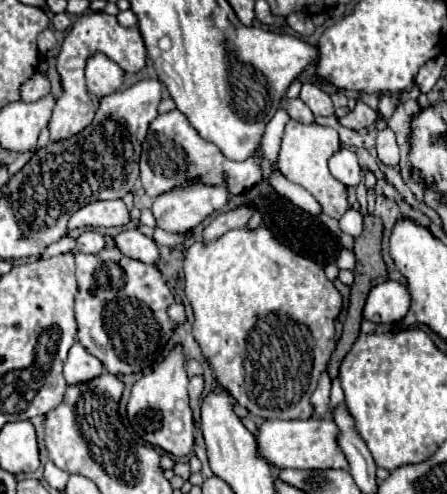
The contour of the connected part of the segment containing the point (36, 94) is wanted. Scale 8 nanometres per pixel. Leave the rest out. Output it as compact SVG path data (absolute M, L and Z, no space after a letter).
M34 72L26 82L22 82L20 100L22 102L36 102L42 96L46 96L48 92L50 92L50 80L44 74Z

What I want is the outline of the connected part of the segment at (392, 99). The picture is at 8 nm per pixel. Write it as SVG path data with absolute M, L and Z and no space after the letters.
M384 93L384 94L379 94L378 98L379 98L378 112L381 115L381 118L385 122L388 122L397 107L398 96L393 96Z

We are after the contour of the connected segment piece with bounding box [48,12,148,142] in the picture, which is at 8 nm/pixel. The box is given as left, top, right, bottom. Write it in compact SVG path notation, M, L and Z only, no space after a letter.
M86 12L82 14L72 28L68 30L60 54L56 58L56 70L60 74L60 82L62 82L62 96L56 100L56 106L52 110L52 118L50 118L50 140L64 140L68 136L78 134L80 130L84 130L88 124L92 124L94 120L94 104L90 100L90 94L86 90L86 80L84 80L84 68L90 56L94 56L96 52L106 54L110 60L114 60L124 72L128 74L136 74L142 68L146 68L146 60L148 60L148 52L140 34L140 28L124 28L120 26L116 16L110 16L106 12Z

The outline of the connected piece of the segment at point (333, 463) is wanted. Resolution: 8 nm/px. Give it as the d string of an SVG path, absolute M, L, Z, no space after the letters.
M310 418L310 420L266 420L260 426L258 448L260 456L278 468L300 468L300 470L326 470L344 468L348 460L338 444L340 428L332 418Z

